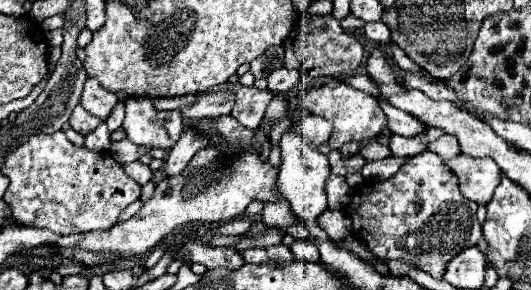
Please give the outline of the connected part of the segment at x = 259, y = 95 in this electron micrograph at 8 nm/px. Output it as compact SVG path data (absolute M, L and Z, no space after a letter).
M219 84L207 90L207 92L217 92L220 90L232 90L236 94L236 104L232 108L232 114L242 126L246 128L256 128L264 116L266 106L272 100L272 92L268 90L258 90L258 88L246 88L242 84Z

